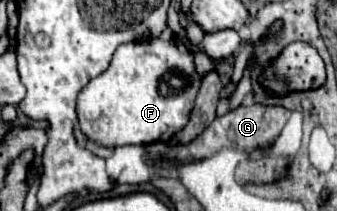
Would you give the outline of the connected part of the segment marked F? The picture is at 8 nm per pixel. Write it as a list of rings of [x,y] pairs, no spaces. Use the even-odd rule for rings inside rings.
[[[160,37],[124,43],[116,49],[110,67],[98,77],[94,77],[78,95],[76,113],[80,119],[80,129],[98,145],[106,145],[106,147],[170,141],[178,131],[186,127],[190,113],[194,109],[200,83],[202,77],[196,71],[194,53],[190,49],[182,49],[174,41],[164,41]]]

